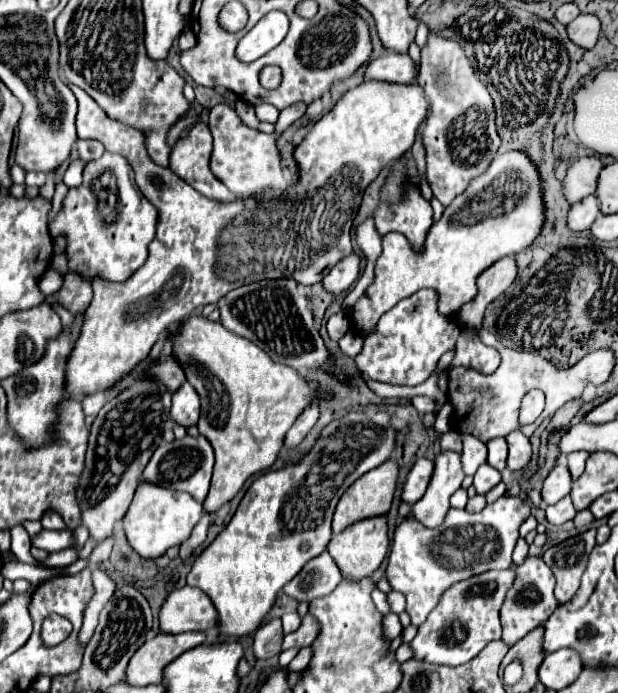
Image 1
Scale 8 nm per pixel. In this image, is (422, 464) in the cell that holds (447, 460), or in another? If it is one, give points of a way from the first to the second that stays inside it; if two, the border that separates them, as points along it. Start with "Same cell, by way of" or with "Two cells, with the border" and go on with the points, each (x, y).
Two cells, with the border (411, 506), (414, 506), (424, 496), (424, 493), (427, 491), (427, 486), (433, 473), (433, 461)

